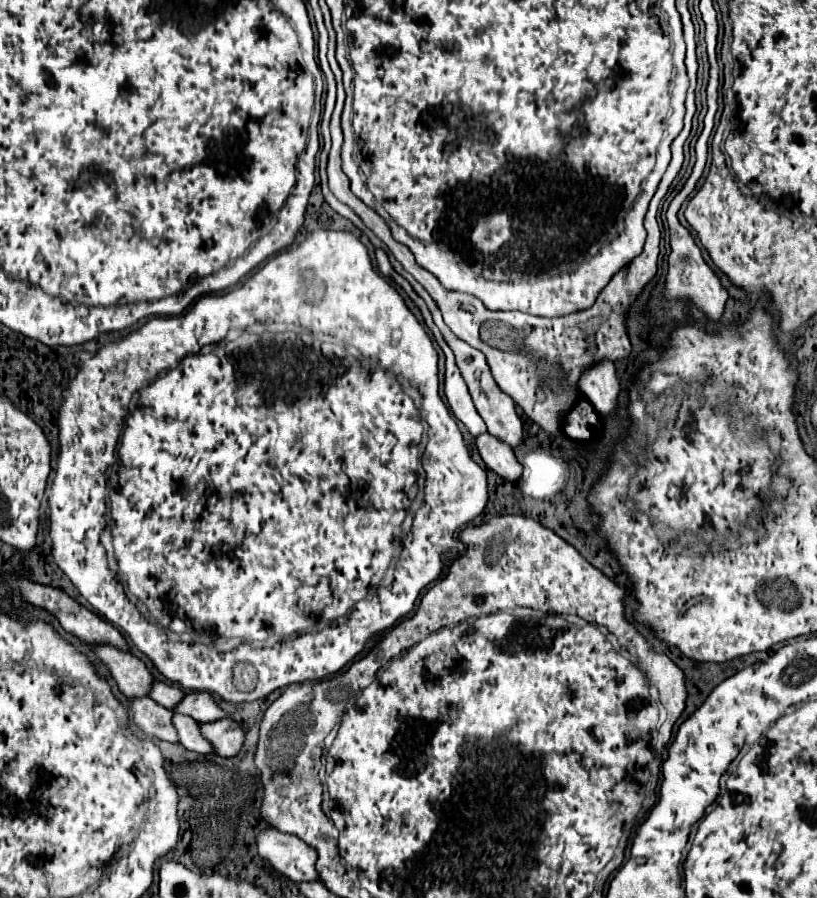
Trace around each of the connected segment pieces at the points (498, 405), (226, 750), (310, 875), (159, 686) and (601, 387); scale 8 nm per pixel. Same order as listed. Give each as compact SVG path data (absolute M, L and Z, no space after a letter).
M411 280L409 284L411 284L413 290L427 302L427 306L429 306L429 310L431 310L431 314L433 314L433 320L435 320L435 324L437 324L437 328L441 330L445 342L447 342L449 348L453 350L455 360L457 360L457 368L461 370L461 376L463 376L463 380L467 382L467 388L469 388L469 392L471 392L471 398L473 398L473 402L475 402L475 408L477 408L479 416L481 416L481 418L485 420L485 424L487 424L487 432L515 450L515 448L521 444L521 440L523 440L523 424L521 424L521 418L517 416L517 412L515 412L515 408L513 408L513 400L497 386L497 382L495 382L495 378L493 378L493 374L491 374L491 370L489 370L489 366L487 366L485 354L483 354L481 350L475 350L473 346L465 344L463 340L459 340L459 338L445 326L445 322L443 322L443 318L441 318L441 310L437 308L435 300L427 294L427 290L425 290L419 282Z
M229 718L205 722L199 728L203 738L213 746L215 754L219 756L235 756L245 738L245 732L241 730L241 726Z
M265 828L255 838L257 852L277 872L293 882L317 880L315 860L317 854L309 844L293 834L283 834L275 828Z
M155 680L151 684L151 690L149 690L149 698L153 698L157 704L165 706L165 708L173 708L173 704L177 704L183 696L183 690L179 690L177 686L169 686L161 680Z
M611 362L597 364L597 368L589 368L585 376L581 376L579 384L583 396L593 404L595 412L601 418L611 418L619 406L621 382L617 378L615 366Z

